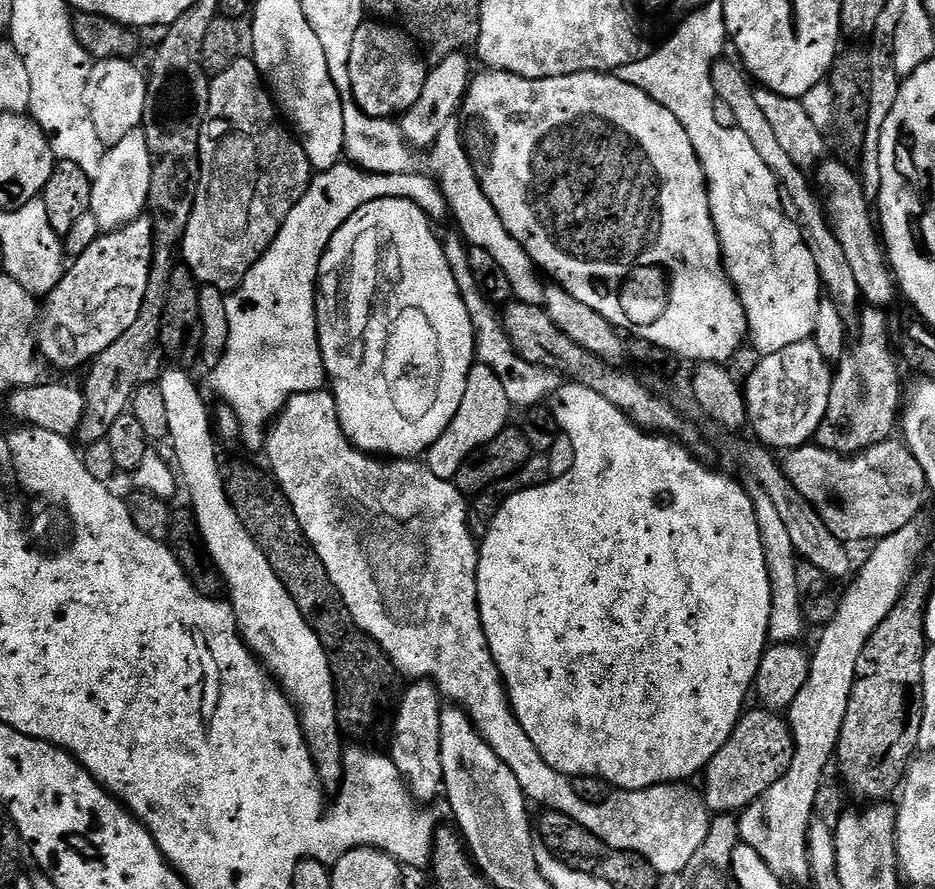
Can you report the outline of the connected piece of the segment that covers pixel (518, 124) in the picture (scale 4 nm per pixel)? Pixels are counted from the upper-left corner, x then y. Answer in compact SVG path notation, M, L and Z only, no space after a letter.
M484 70L481 76L471 77L468 93L464 95L462 116L468 119L466 124L466 147L473 164L476 165L476 176L480 179L490 206L498 210L502 226L521 244L531 260L545 277L551 278L563 287L579 302L597 311L617 330L633 332L637 341L662 346L673 356L684 360L696 360L700 364L729 363L728 359L746 344L748 336L748 319L732 285L732 279L724 268L724 258L720 254L720 239L710 214L708 201L708 179L700 165L698 154L690 142L690 134L682 130L682 122L666 110L654 98L650 98L638 86L622 82L615 74L603 72L575 72L558 78L531 80L522 78L513 72Z

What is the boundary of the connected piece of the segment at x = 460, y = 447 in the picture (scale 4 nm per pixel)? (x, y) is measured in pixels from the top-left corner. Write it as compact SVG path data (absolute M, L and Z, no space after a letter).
M479 362L473 364L466 382L466 394L462 394L462 402L458 406L458 414L454 414L442 438L438 438L438 442L434 442L434 446L430 446L426 453L426 463L434 478L455 481L458 466L462 466L462 462L466 462L470 454L490 442L490 438L509 427L508 411L510 405L506 398L506 389L502 382L498 382L498 374L494 374L490 366Z

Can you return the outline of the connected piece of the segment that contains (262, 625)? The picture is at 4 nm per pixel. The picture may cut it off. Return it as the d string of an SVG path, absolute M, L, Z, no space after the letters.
M168 366L168 369L158 377L158 383L162 390L162 399L166 402L166 415L170 422L168 435L170 445L172 444L171 459L182 481L183 491L184 488L188 491L187 503L191 507L193 516L196 517L196 525L200 531L200 538L204 542L204 550L224 580L226 596L232 605L232 613L236 616L236 628L244 639L244 645L264 665L265 672L283 688L285 696L300 713L304 741L308 743L308 749L312 752L312 760L316 763L321 781L325 785L339 785L344 778L346 748L345 745L340 745L342 729L340 717L336 711L336 680L332 676L333 661L330 659L330 653L325 648L320 633L308 625L302 610L298 610L294 598L290 598L286 586L282 586L263 550L242 526L238 514L228 501L228 494L224 489L225 473L222 471L222 464L220 468L219 462L216 461L218 440L214 435L214 420L210 415L210 408L204 405L204 396L200 393L199 386L184 372L187 371L183 367Z

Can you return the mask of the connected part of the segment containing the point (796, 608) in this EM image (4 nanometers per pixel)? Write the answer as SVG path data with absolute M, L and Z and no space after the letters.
M749 479L746 487L748 496L754 506L754 514L758 522L758 534L762 538L762 550L766 558L766 570L770 578L770 626L768 627L768 639L773 645L797 643L796 639L804 632L806 625L806 609L798 598L798 555L793 542L790 542L789 531L786 530L775 508L773 499L766 494L766 490L759 481Z

